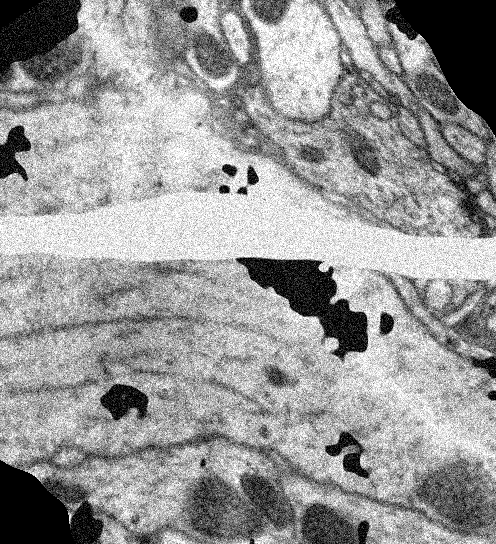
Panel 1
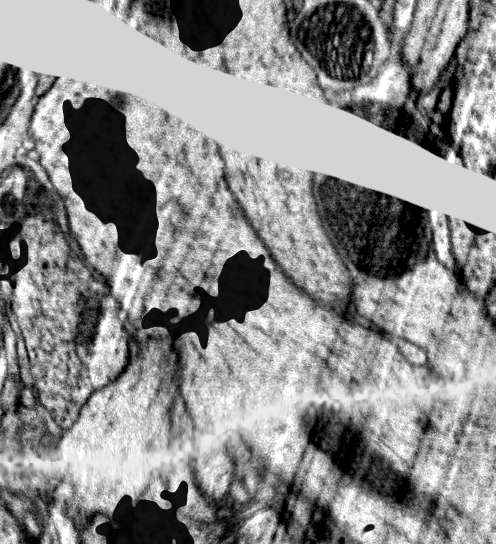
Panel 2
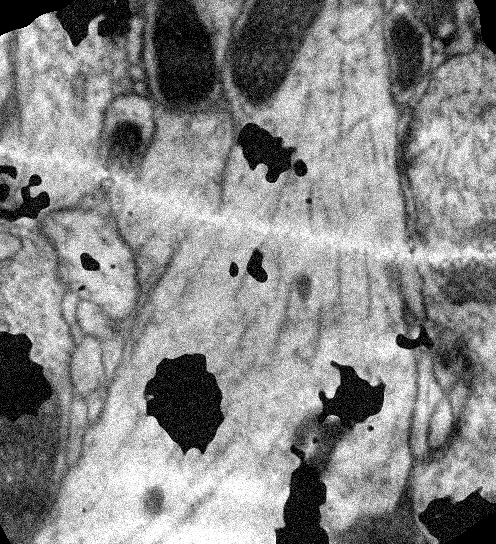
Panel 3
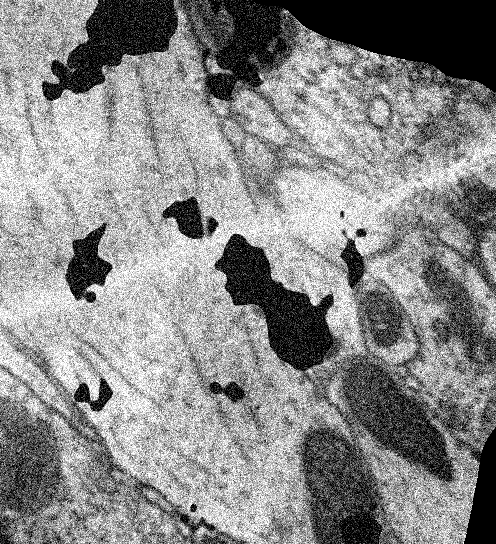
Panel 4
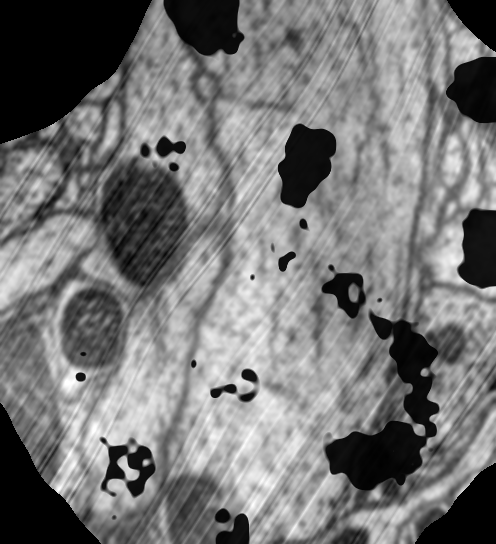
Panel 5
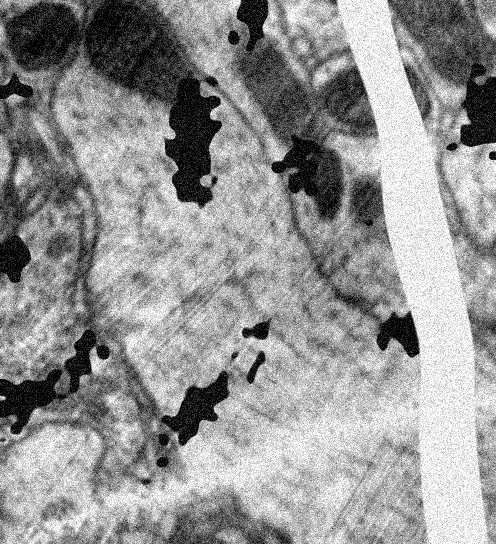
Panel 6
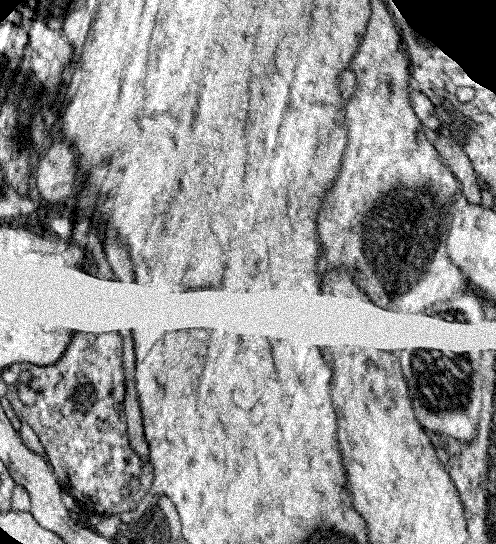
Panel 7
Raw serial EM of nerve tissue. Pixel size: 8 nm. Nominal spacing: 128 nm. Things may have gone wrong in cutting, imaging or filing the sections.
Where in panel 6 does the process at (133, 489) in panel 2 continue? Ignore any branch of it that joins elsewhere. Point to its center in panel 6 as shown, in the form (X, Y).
(46, 488)

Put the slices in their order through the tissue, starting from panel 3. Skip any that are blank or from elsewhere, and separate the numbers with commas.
3, 4, 6, 1, 7, 5, 2

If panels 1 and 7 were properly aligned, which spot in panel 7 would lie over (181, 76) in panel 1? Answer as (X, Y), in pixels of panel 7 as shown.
(19, 163)

